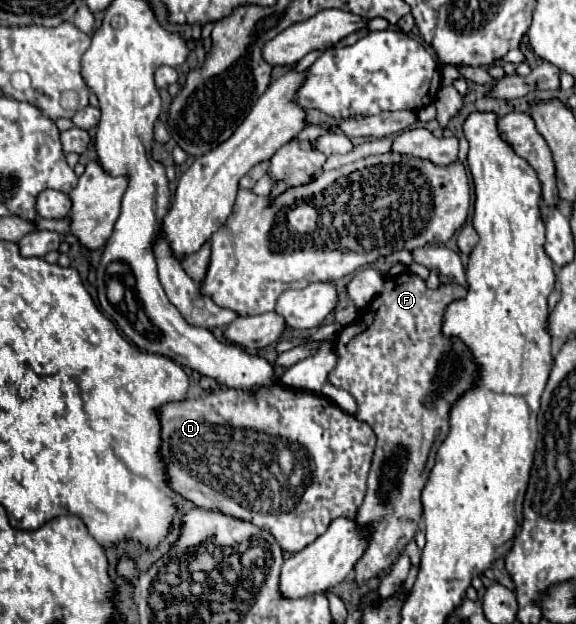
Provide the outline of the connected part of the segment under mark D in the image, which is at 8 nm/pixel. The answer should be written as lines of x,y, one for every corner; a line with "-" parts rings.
272,386
272,388
260,388
254,394
234,390
234,388
220,388
218,392
210,392
202,398
186,398
182,402
170,402
160,408
160,420
162,420
162,446
160,446
160,456
164,458
166,464
166,474
172,484
172,488
186,500
194,502
200,508
206,510
218,510
222,514
230,514
232,518
238,520
248,520
254,526
270,532
276,542
282,546
284,552
296,554
308,544
312,544
320,534
324,534
334,518
350,518
354,520
358,506
364,500
366,494
366,476
370,470
374,446
376,446
376,436
366,426
366,422
360,422
356,416
342,412
334,402
330,402
324,396
316,396
312,392
304,390
292,390
284,386

